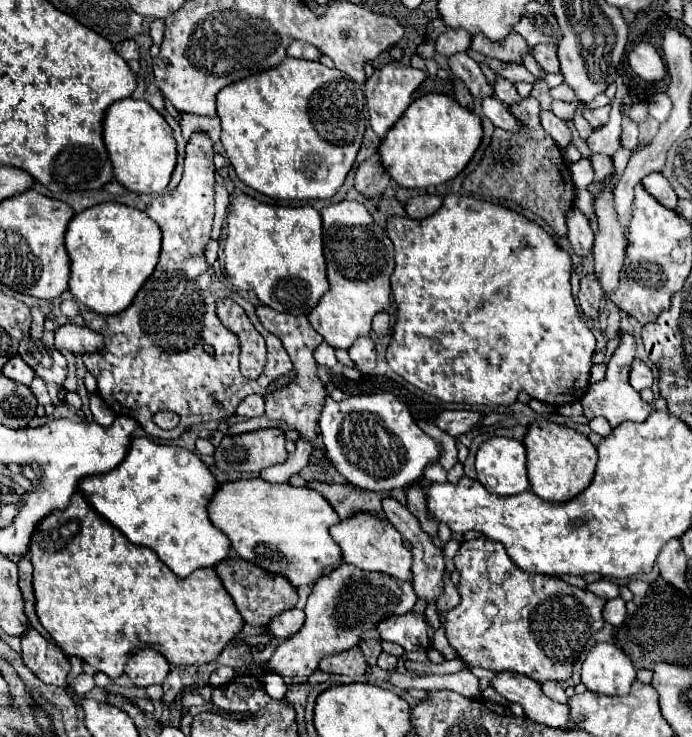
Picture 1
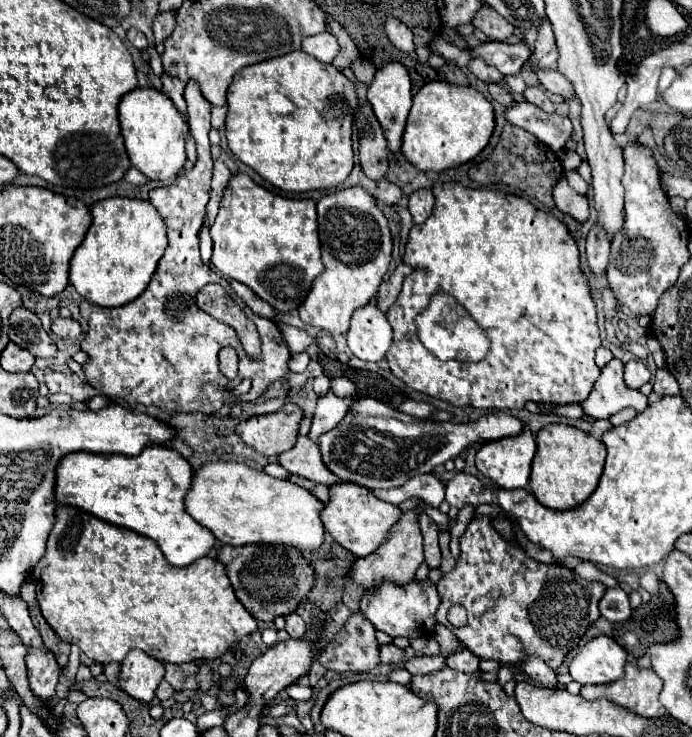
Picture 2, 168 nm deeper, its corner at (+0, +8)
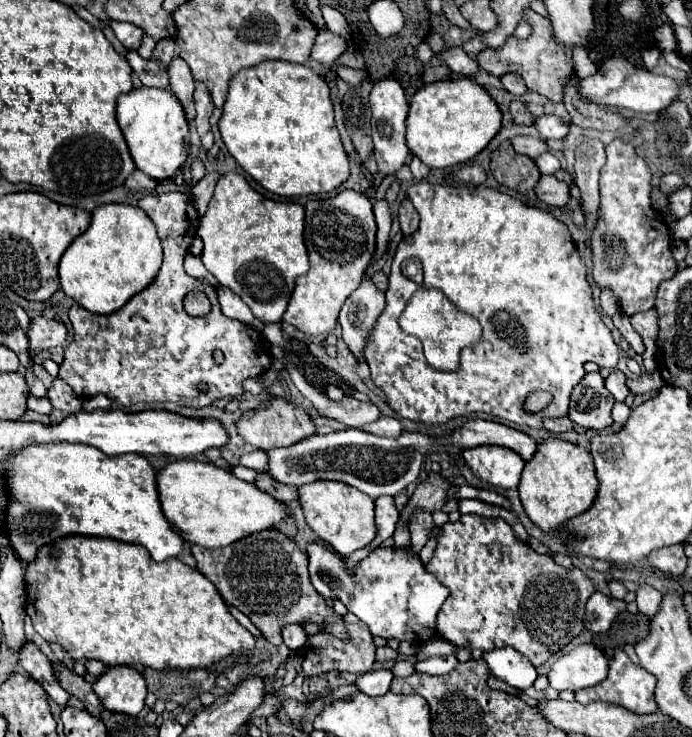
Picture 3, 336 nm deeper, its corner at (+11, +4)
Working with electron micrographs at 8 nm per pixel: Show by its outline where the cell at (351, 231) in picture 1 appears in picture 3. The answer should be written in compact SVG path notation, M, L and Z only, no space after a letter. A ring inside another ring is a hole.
M345 189L331 199L309 201L305 205L305 245L311 269L297 277L283 321L307 335L329 335L345 299L359 287L363 271L375 253L375 231L373 207L363 193Z

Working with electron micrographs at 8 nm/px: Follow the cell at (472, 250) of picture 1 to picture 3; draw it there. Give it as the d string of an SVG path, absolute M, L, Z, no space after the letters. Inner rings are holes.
M421 181L407 189L407 197L419 213L421 223L419 229L411 237L403 237L397 247L391 263L387 305L371 329L365 345L365 361L371 367L371 381L385 393L389 407L399 417L423 425L445 425L451 419L479 411L535 429L541 429L543 419L547 417L565 417L569 409L569 395L585 377L583 365L593 361L601 367L615 369L619 359L619 347L593 305L587 267L579 257L567 225L545 209L525 205L499 189L489 189L483 185L471 189L431 185ZM409 257L423 263L425 287L441 289L451 303L461 307L465 313L471 313L483 327L481 341L461 351L461 365L453 373L433 369L425 361L421 341L409 333L403 333L397 323L399 315L407 307L407 301L419 289L417 283L401 273L401 263ZM539 389L553 395L553 403L547 407L547 417L535 417L523 411L525 397Z

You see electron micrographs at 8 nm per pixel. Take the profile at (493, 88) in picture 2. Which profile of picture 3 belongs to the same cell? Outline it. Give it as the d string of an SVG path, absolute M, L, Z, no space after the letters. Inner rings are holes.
M523 101L511 103L511 115L517 125L533 125L533 121L535 121L535 115L527 109L527 105Z

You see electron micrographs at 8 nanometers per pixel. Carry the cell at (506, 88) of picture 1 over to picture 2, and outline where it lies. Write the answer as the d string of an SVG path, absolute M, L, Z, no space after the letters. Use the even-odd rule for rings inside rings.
M472 59L470 65L468 65L468 69L470 69L478 79L482 79L482 81L486 81L486 83L500 83L500 81L504 79L504 75L502 75L496 67L486 65L482 59Z

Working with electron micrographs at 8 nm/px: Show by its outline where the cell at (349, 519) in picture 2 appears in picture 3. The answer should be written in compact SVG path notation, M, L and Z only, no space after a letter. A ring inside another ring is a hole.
M313 481L299 487L299 503L307 525L343 557L349 557L361 547L367 547L377 533L373 499L353 489L351 485L343 485L339 481Z

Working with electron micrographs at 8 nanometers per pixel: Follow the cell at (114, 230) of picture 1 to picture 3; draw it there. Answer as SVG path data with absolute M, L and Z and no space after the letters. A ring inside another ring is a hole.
M101 205L93 211L89 229L79 235L61 257L61 289L87 311L109 315L153 283L159 273L161 259L161 241L145 211L133 205Z

